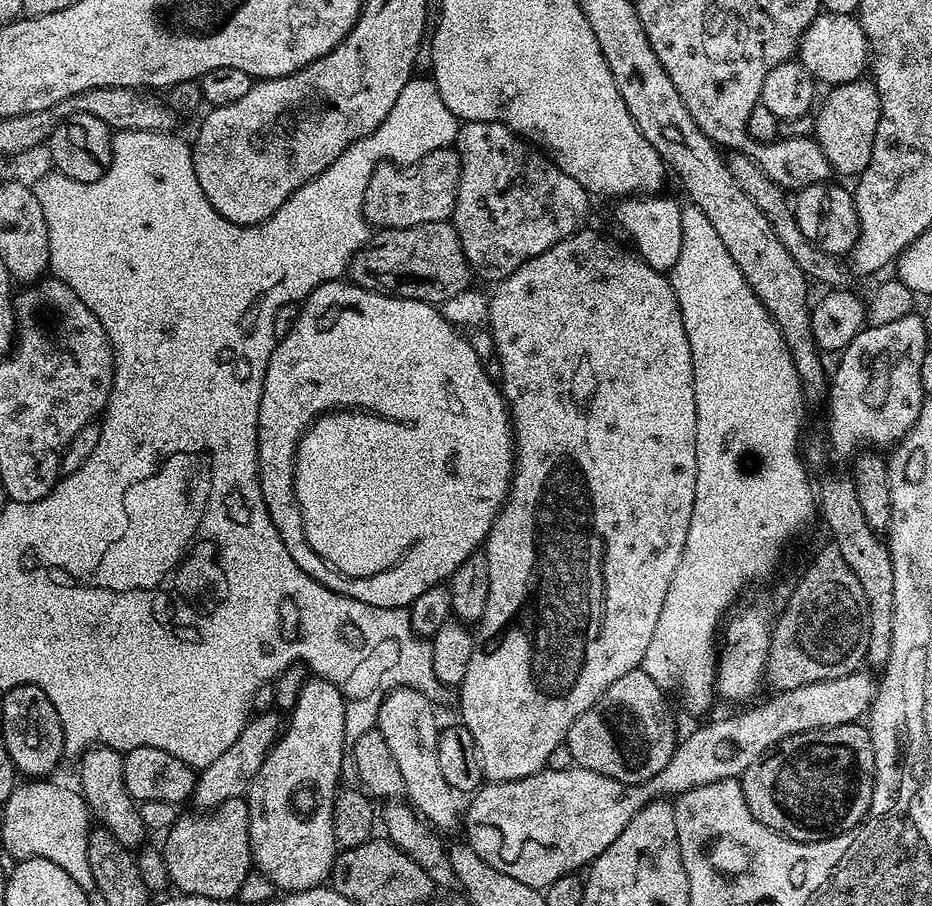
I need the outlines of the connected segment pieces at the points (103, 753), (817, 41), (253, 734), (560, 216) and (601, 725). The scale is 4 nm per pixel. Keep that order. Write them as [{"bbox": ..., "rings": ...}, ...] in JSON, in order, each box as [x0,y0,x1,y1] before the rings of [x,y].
[{"bbox":[78,744,146,850],"rings":[[[97,744],[79,753],[80,784],[78,791],[88,804],[88,809],[99,827],[105,828],[118,840],[122,846],[136,850],[145,843],[146,829],[138,802],[126,790],[126,782],[122,778],[124,769],[124,753],[114,750],[105,744]]]},{"bbox":[798,14,870,86],"rings":[[[846,14],[816,16],[814,22],[810,22],[810,26],[802,34],[798,59],[813,80],[824,86],[835,86],[861,79],[869,67],[870,53],[868,39],[859,19],[855,15]]]},{"bbox":[190,711,282,810],"rings":[[[275,711],[261,712],[253,715],[245,724],[242,734],[234,738],[230,750],[224,751],[210,766],[199,769],[196,778],[196,788],[190,797],[191,803],[197,804],[197,809],[211,810],[222,806],[222,802],[230,802],[230,798],[238,798],[247,793],[254,774],[262,770],[262,762],[266,762],[268,751],[272,749],[282,732],[282,720]]]},{"bbox":[450,123,588,281],"rings":[[[461,123],[454,147],[460,156],[460,177],[450,223],[462,242],[466,262],[479,279],[502,281],[530,258],[585,227],[588,191],[504,124]]]},{"bbox":[567,670,678,784],"rings":[[[642,670],[622,674],[622,678],[614,681],[610,687],[574,722],[574,726],[568,732],[567,746],[572,755],[573,761],[579,767],[586,770],[594,770],[598,774],[606,774],[618,782],[627,784],[641,784],[643,780],[654,778],[666,762],[674,754],[678,743],[676,736],[676,724],[672,721],[672,712],[668,709],[668,704],[664,701],[665,689],[660,688],[650,674]]]}]

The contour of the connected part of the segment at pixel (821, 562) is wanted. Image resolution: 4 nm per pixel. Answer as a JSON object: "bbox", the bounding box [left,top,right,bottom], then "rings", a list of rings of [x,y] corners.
{"bbox":[766,542,870,692],"rings":[[[831,542],[825,544],[825,548],[817,550],[816,557],[801,574],[796,589],[789,594],[780,616],[778,612],[774,620],[772,645],[768,651],[766,684],[776,692],[794,690],[810,682],[826,682],[830,678],[842,678],[857,671],[866,660],[870,638],[866,594],[862,594],[862,585],[858,582],[858,578],[854,578],[854,570],[846,566],[846,558],[838,554],[835,544]]]}

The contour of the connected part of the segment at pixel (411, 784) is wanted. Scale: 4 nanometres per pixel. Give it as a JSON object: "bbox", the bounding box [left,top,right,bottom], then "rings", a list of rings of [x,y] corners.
{"bbox":[376,688,462,829],"rings":[[[395,688],[391,694],[382,702],[382,706],[376,715],[376,728],[386,738],[386,746],[390,746],[390,754],[394,754],[394,763],[398,765],[398,771],[402,774],[404,783],[404,796],[407,803],[433,829],[452,828],[461,823],[462,804],[459,804],[458,793],[446,782],[446,777],[442,775],[442,770],[438,767],[438,738],[440,737],[441,725],[436,724],[436,712],[432,709],[433,701],[429,697],[423,696],[418,690],[413,688]]]}

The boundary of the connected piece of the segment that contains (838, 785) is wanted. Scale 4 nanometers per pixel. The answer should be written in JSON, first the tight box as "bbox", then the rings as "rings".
{"bbox":[739,722,876,840],"rings":[[[860,722],[794,734],[755,760],[739,781],[750,814],[762,822],[762,826],[782,834],[787,840],[828,840],[831,836],[858,827],[872,804],[872,791],[876,785],[872,735]]]}

